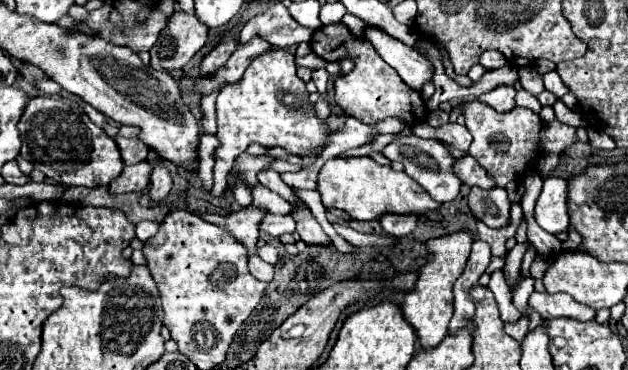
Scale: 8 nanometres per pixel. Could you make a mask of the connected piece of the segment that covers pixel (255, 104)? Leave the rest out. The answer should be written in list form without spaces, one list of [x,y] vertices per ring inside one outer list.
[[[269,49],[265,55],[253,59],[239,83],[225,85],[217,97],[217,125],[219,147],[215,149],[215,185],[213,195],[219,197],[227,187],[227,173],[233,161],[247,149],[249,143],[261,143],[263,147],[283,147],[299,157],[311,155],[325,145],[329,135],[327,123],[321,123],[315,115],[315,107],[309,103],[305,83],[297,77],[293,55],[287,49]]]

